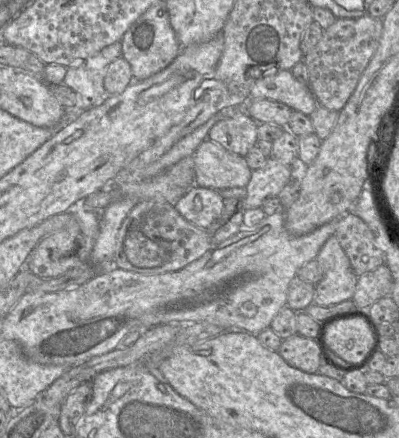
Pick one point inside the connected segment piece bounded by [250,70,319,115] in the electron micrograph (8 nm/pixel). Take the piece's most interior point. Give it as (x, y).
(282, 86)

